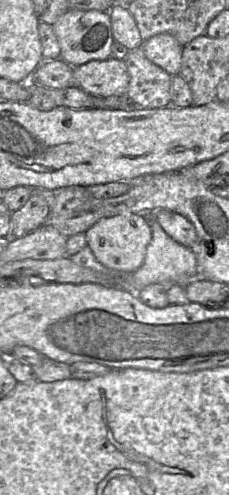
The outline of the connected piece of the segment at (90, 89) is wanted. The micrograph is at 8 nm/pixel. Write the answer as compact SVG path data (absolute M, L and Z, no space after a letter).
M92 60L73 68L75 86L92 96L126 96L129 84L123 60Z

